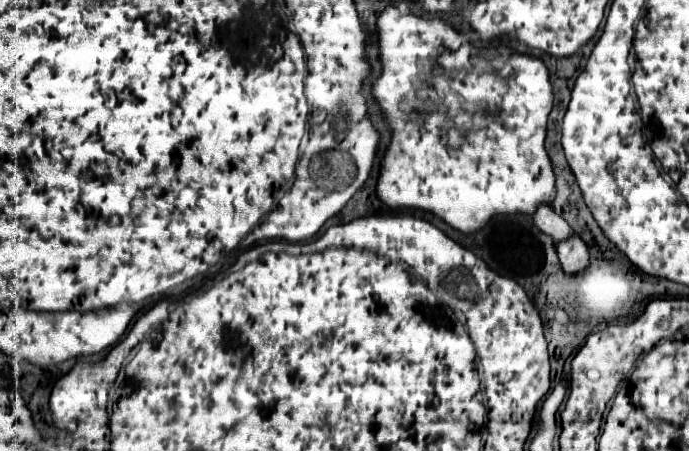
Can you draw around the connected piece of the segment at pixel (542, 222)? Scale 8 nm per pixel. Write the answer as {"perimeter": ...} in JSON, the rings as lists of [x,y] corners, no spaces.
{"perimeter":[[[549,205],[537,207],[537,213],[533,213],[533,223],[537,229],[551,235],[555,241],[561,241],[563,237],[571,235],[571,227],[567,225],[567,221],[561,215],[557,215]]]}

